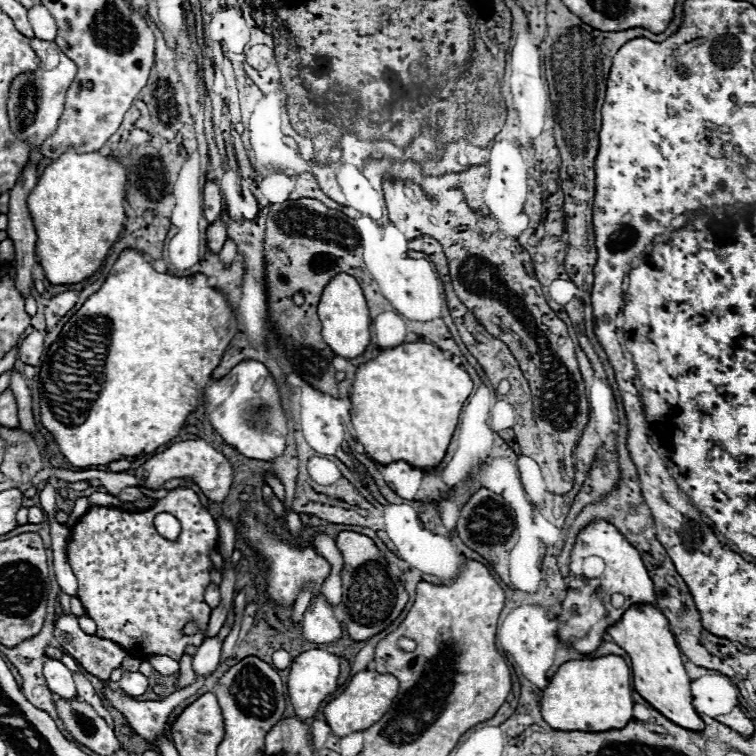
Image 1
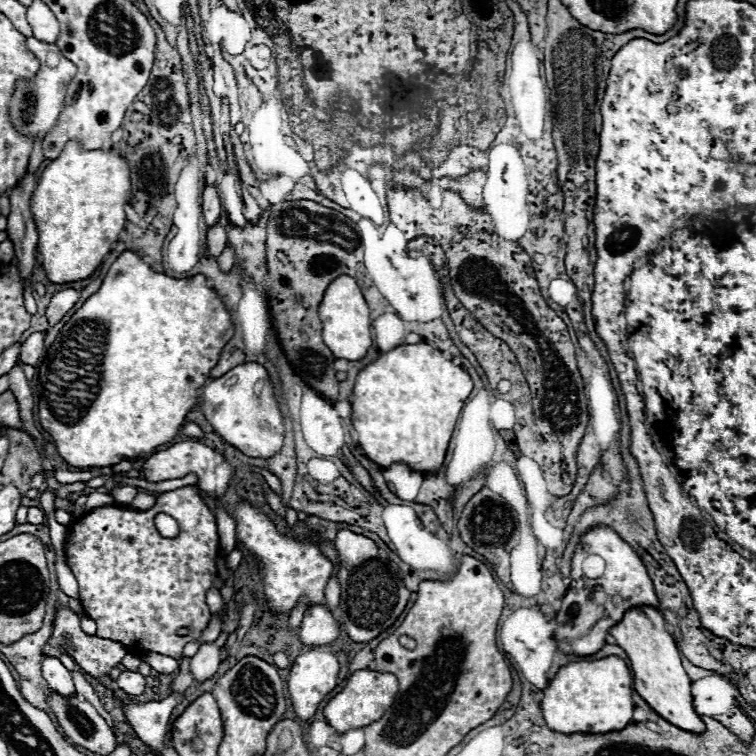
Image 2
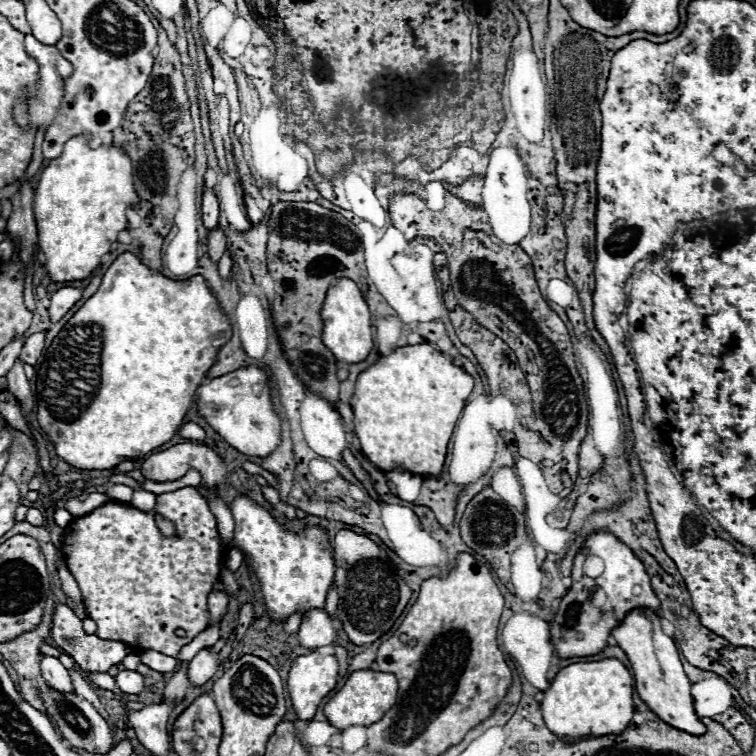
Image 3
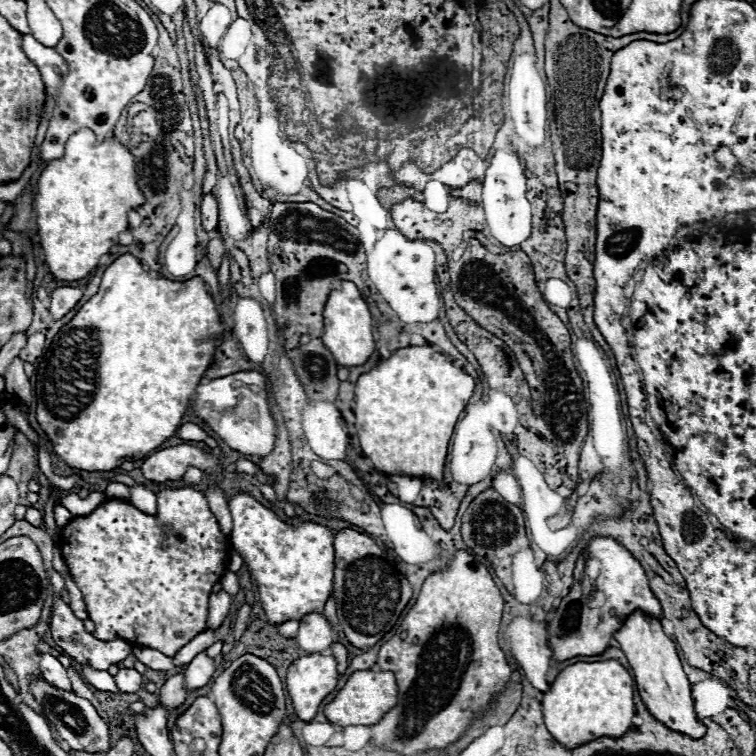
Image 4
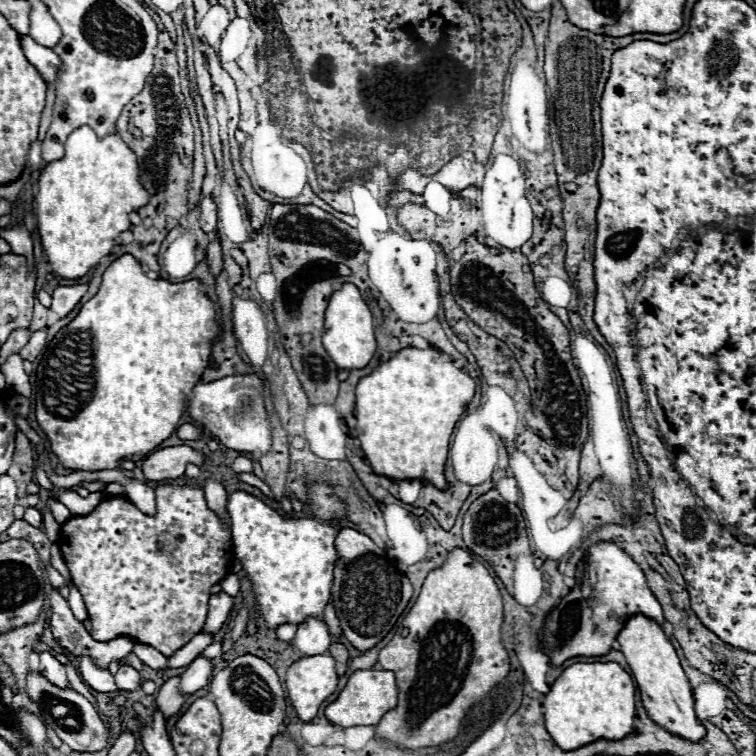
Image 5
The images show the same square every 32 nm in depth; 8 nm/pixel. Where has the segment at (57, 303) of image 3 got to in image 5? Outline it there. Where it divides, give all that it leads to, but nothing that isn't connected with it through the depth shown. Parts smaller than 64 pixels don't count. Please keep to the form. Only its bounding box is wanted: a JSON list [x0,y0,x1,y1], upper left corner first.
[50,284,88,318]

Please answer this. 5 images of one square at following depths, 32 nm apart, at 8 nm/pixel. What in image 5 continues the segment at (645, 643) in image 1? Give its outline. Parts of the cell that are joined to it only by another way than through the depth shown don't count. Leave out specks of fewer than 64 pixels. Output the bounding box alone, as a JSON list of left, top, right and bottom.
[616,614,706,742]

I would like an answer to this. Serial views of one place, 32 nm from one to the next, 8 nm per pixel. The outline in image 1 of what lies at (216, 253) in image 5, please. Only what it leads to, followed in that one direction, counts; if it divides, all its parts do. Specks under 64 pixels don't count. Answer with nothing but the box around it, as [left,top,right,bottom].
[206,218,226,252]

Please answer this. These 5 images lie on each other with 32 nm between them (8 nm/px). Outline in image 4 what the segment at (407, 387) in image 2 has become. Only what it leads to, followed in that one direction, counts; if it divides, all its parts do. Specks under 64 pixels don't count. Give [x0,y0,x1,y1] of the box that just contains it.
[352,346,474,482]

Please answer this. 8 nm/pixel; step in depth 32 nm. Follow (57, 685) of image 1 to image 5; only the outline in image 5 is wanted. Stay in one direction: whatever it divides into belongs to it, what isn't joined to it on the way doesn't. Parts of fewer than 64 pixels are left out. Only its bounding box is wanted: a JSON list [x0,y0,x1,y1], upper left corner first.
[40,652,70,688]

